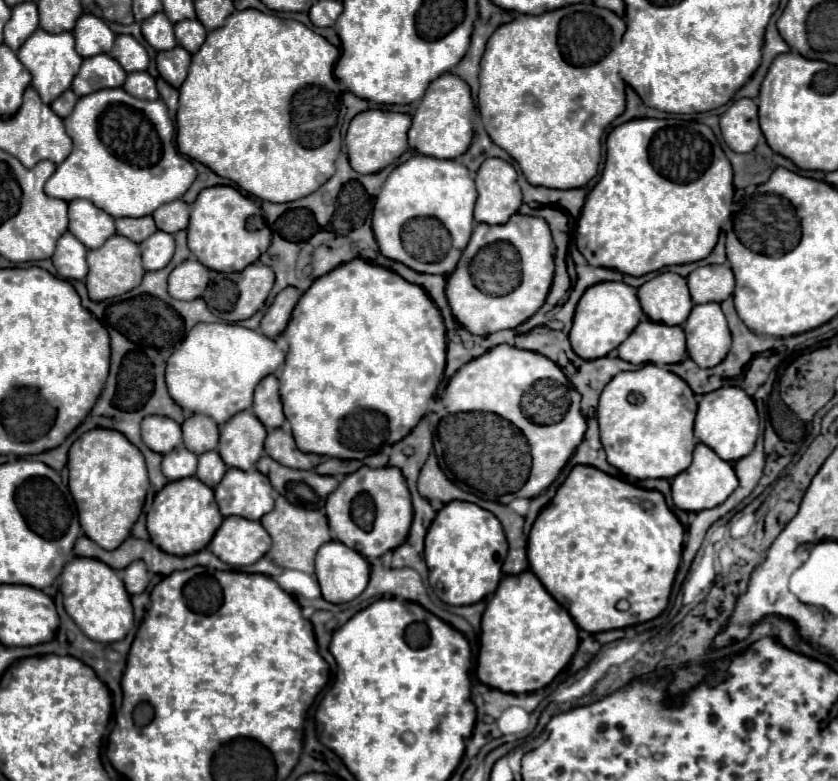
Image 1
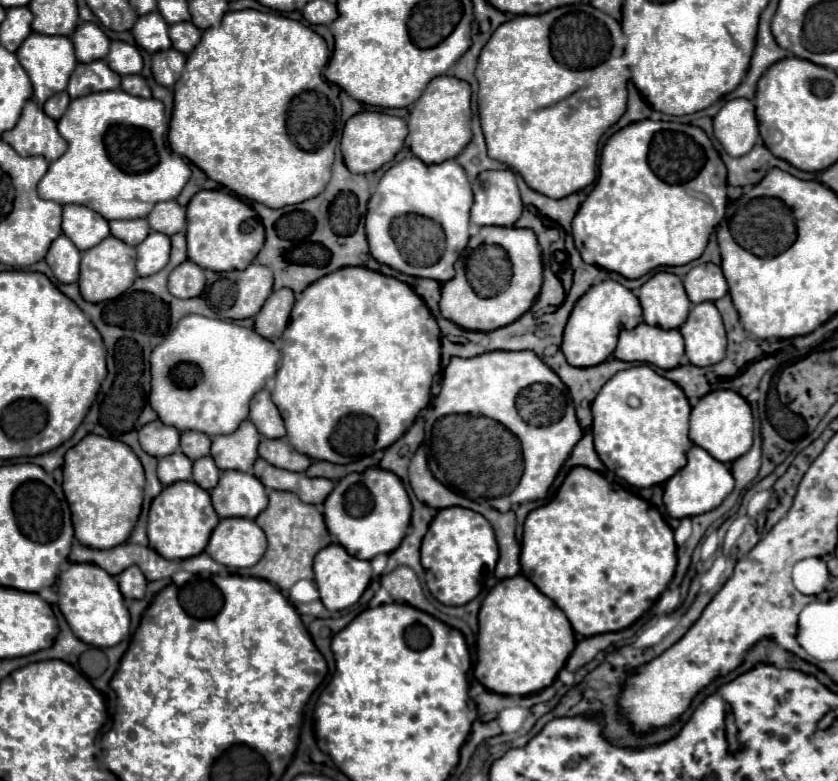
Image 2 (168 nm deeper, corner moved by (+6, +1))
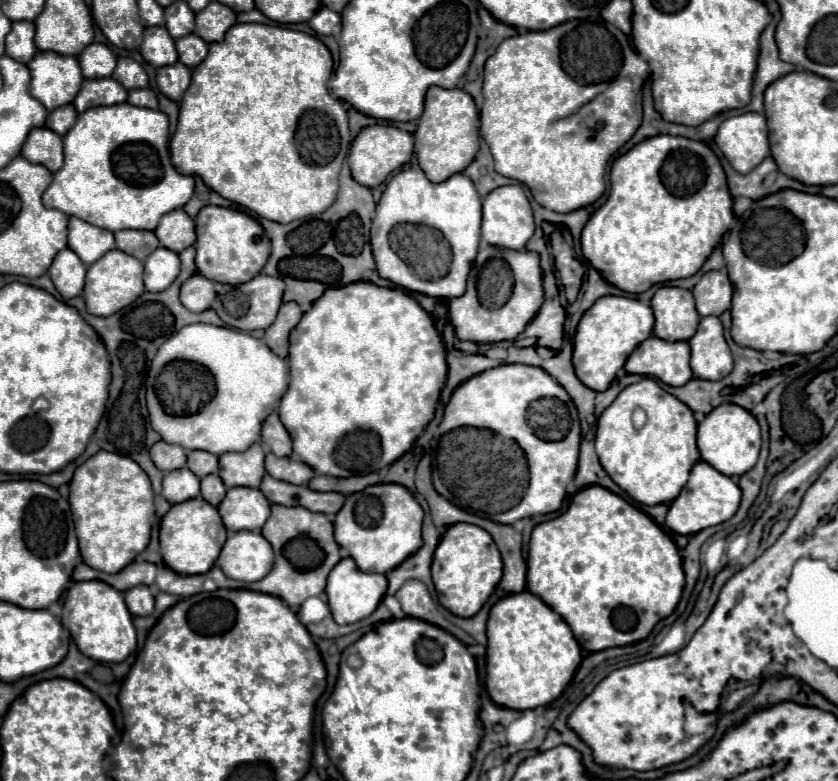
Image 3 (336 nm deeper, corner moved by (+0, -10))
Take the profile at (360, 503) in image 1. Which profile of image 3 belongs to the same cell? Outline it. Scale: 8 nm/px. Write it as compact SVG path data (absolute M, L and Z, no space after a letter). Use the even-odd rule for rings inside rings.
M374 484L346 496L342 510L334 516L334 536L350 552L362 572L394 570L406 556L422 548L422 506L400 484Z

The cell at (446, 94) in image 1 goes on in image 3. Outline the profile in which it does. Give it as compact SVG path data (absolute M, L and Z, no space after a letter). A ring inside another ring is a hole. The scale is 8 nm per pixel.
M428 88L426 92L426 108L418 120L414 132L414 152L420 168L428 176L430 182L442 182L450 176L464 172L464 168L474 160L480 148L478 134L478 110L472 96L460 88Z

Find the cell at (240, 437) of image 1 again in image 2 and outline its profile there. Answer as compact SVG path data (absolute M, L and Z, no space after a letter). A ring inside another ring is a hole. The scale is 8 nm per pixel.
M242 421L236 433L220 435L212 439L212 459L218 469L238 469L250 471L258 459L258 441L260 433L252 421Z

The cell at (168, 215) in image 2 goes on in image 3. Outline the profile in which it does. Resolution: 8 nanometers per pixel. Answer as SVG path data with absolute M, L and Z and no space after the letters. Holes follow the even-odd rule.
M182 208L164 214L154 234L158 236L160 244L172 252L182 252L196 242L194 220Z

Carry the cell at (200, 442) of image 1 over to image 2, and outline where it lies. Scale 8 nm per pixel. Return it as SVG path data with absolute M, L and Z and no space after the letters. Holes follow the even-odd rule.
M184 431L184 433L180 433L180 449L188 459L196 461L196 459L208 455L210 437L204 433L196 433L196 431Z

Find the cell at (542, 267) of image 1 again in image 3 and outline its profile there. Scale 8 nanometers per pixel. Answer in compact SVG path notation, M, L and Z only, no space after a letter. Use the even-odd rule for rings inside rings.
M500 250L502 258L510 264L514 272L514 292L510 300L498 308L498 310L488 310L478 304L477 280L478 268L473 267L467 278L466 294L460 298L452 298L448 302L450 310L450 322L454 324L456 336L460 340L472 340L472 342L504 342L504 340L514 340L520 332L524 332L526 324L536 316L538 308L544 302L544 290L542 290L542 270L540 270L540 256L536 252L528 250Z

